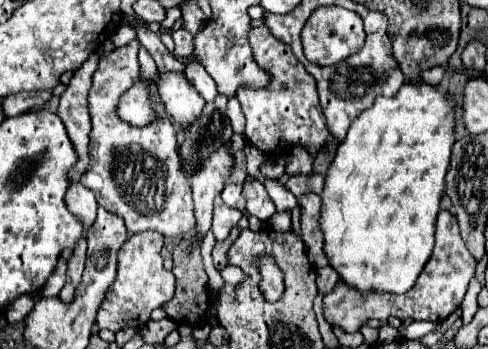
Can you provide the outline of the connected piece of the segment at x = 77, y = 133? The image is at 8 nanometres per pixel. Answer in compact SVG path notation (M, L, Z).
M97 51L89 55L85 65L77 69L71 77L71 83L61 95L57 115L67 127L67 135L73 141L73 147L77 151L77 163L73 169L69 169L69 179L79 181L83 171L89 165L89 131L91 131L91 121L89 121L89 111L87 111L87 93L91 89L91 77L97 69L99 55Z

